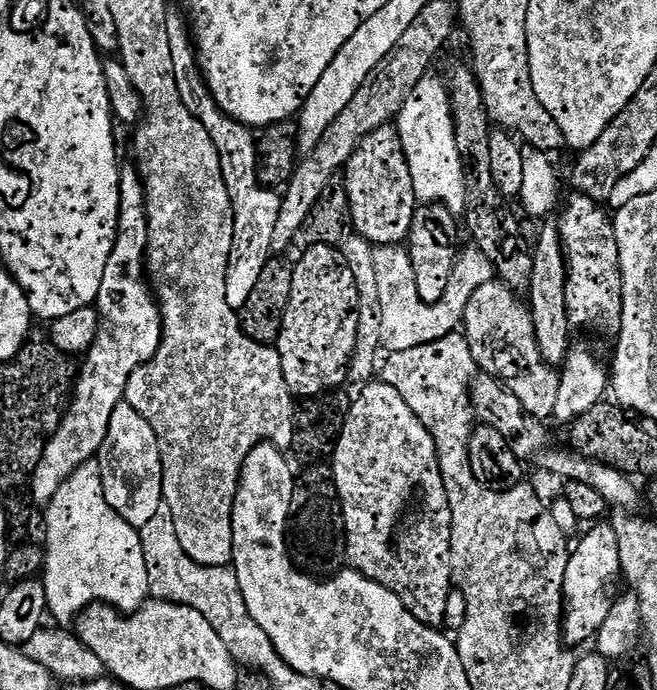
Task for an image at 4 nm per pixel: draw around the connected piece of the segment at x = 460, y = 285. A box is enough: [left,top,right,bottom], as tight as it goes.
[372,245,496,352]

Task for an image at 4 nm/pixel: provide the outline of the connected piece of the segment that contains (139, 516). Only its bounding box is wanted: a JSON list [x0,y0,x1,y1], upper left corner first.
[102,402,164,530]

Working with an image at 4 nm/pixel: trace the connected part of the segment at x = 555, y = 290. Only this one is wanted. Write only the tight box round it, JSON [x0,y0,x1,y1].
[528,224,572,368]

